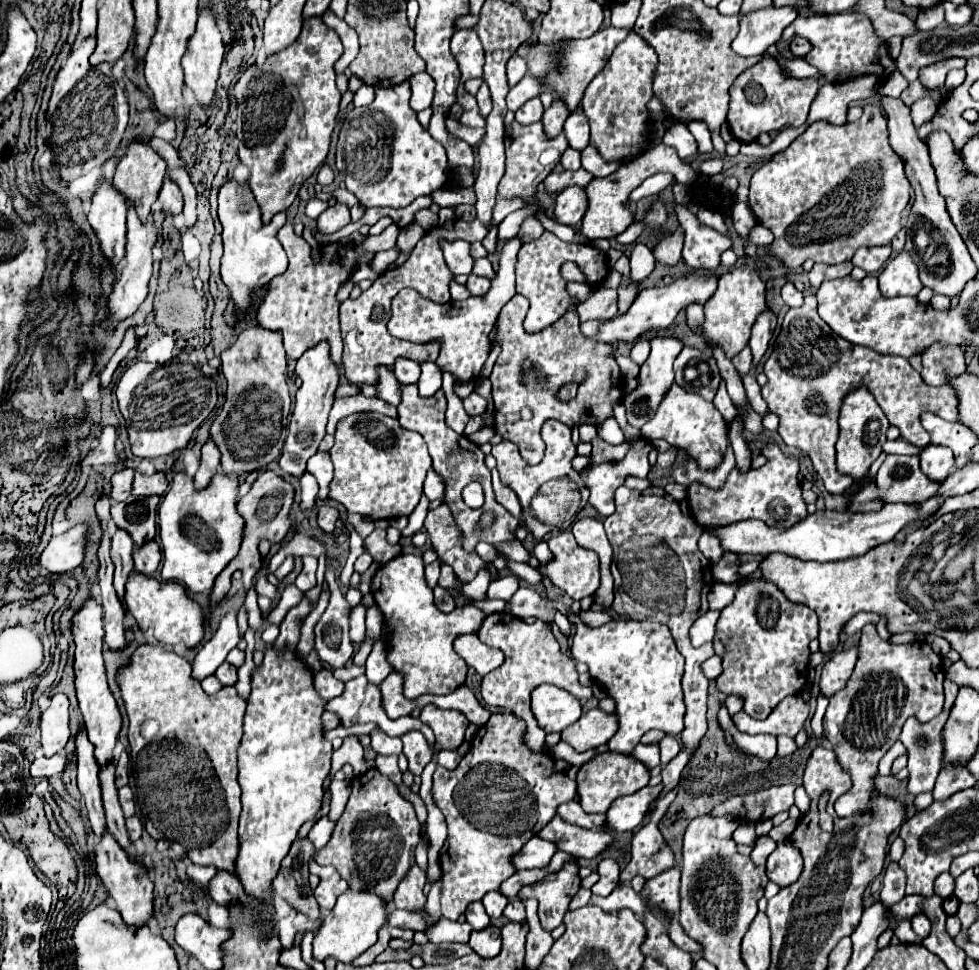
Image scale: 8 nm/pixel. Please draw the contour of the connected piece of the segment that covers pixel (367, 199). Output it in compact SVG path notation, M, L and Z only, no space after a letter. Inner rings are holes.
M409 81L385 89L377 87L375 101L367 107L351 109L347 113L347 119L343 121L337 141L337 169L345 175L345 187L359 199L363 207L403 209L411 205L417 197L433 193L447 181L449 167L445 149L441 143L429 137L427 129L421 127L421 123L417 121L417 113L409 107L409 97L411 97Z

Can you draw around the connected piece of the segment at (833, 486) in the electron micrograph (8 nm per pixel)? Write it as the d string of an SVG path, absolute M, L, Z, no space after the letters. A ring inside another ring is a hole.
M811 293L805 295L805 303L801 307L787 311L783 325L781 325L781 333L775 339L773 353L765 361L763 371L769 379L767 385L763 387L763 399L767 401L769 411L779 417L781 439L787 445L799 447L803 453L809 455L815 471L819 473L819 477L821 477L821 481L829 493L845 493L853 485L851 477L841 477L835 469L835 443L837 443L837 435L839 435L839 423L837 421L839 421L839 409L841 409L847 393L851 393L859 387L867 387L871 391L871 395L875 397L875 401L879 403L879 407L885 411L889 423L899 427L901 437L905 441L909 441L911 445L917 445L917 447L927 445L927 433L919 421L921 413L929 411L929 413L939 415L941 419L947 419L947 421L959 419L959 415L957 415L959 413L959 397L951 385L939 385L939 387L927 385L923 381L923 377L909 365L907 359L879 355L867 347L859 347L859 345L845 341L843 337L833 333L833 329L817 315L817 299Z

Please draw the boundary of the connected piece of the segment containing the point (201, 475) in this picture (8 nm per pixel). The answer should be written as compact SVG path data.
M209 439L205 445L203 445L203 455L201 455L201 465L199 465L199 471L195 473L193 477L193 483L195 483L195 489L205 489L209 485L209 481L215 477L217 469L219 469L219 449L213 445L213 441Z

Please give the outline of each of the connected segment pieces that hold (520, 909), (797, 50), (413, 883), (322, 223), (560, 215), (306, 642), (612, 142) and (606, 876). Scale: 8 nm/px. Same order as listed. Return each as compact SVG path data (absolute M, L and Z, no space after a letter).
M509 899L505 911L503 911L503 917L507 917L507 921L515 921L515 923L521 923L525 921L525 907L523 903L515 901L515 899Z
M795 37L795 39L791 41L791 51L793 51L795 57L805 57L805 55L811 51L811 45L809 45L807 39Z
M415 865L409 871L409 877L401 881L401 885L395 891L393 903L397 909L405 911L423 911L425 909L425 897L423 897L423 885L425 885L425 873Z
M335 203L333 207L329 207L327 211L323 211L317 217L317 231L323 233L323 235L331 235L331 233L343 229L349 221L351 221L349 209L341 203Z
M567 187L557 195L553 219L561 225L579 225L585 215L585 191L581 187Z
M328 590L322 591L319 600L316 603L316 606L308 614L303 622L301 628L301 636L295 648L295 654L304 661L309 655L310 651L314 648L314 627L327 608L329 597L330 592Z
M631 31L613 51L611 59L589 83L583 95L583 115L591 127L589 145L593 145L605 161L627 163L645 151L651 143L651 113L647 109L653 97L653 73L657 69L657 53L635 31Z
M599 863L599 881L591 887L593 895L609 895L619 883L619 865L617 863Z

